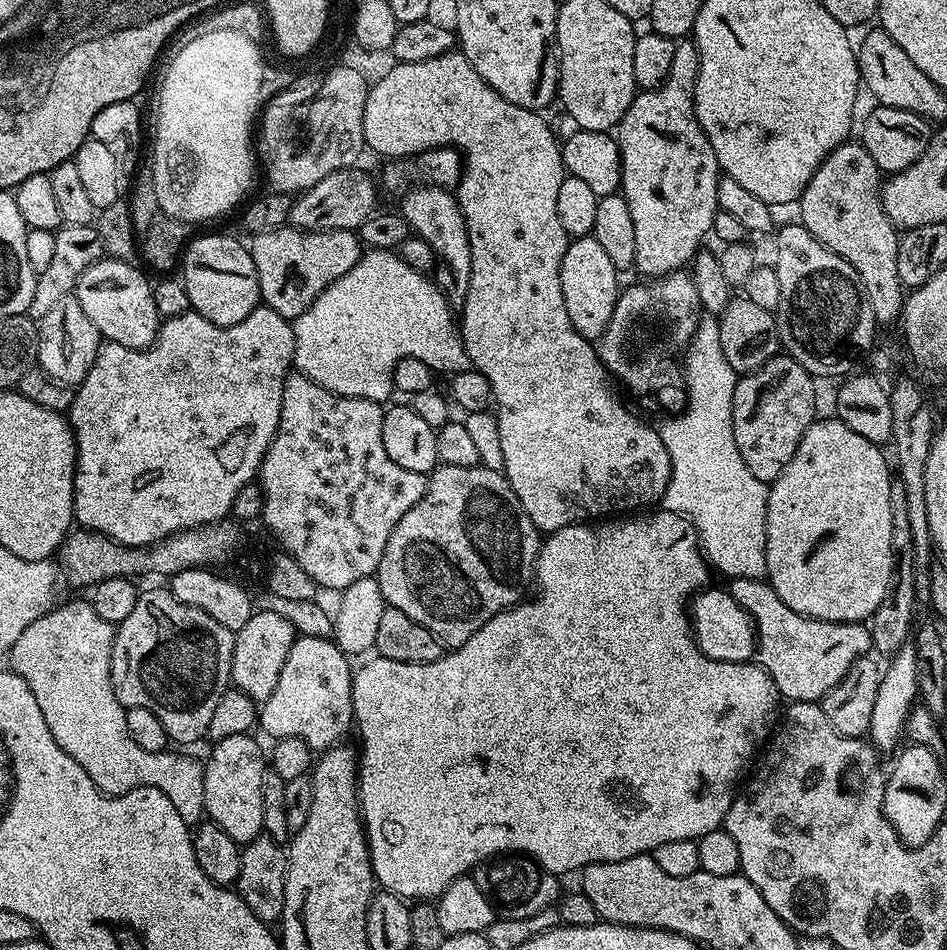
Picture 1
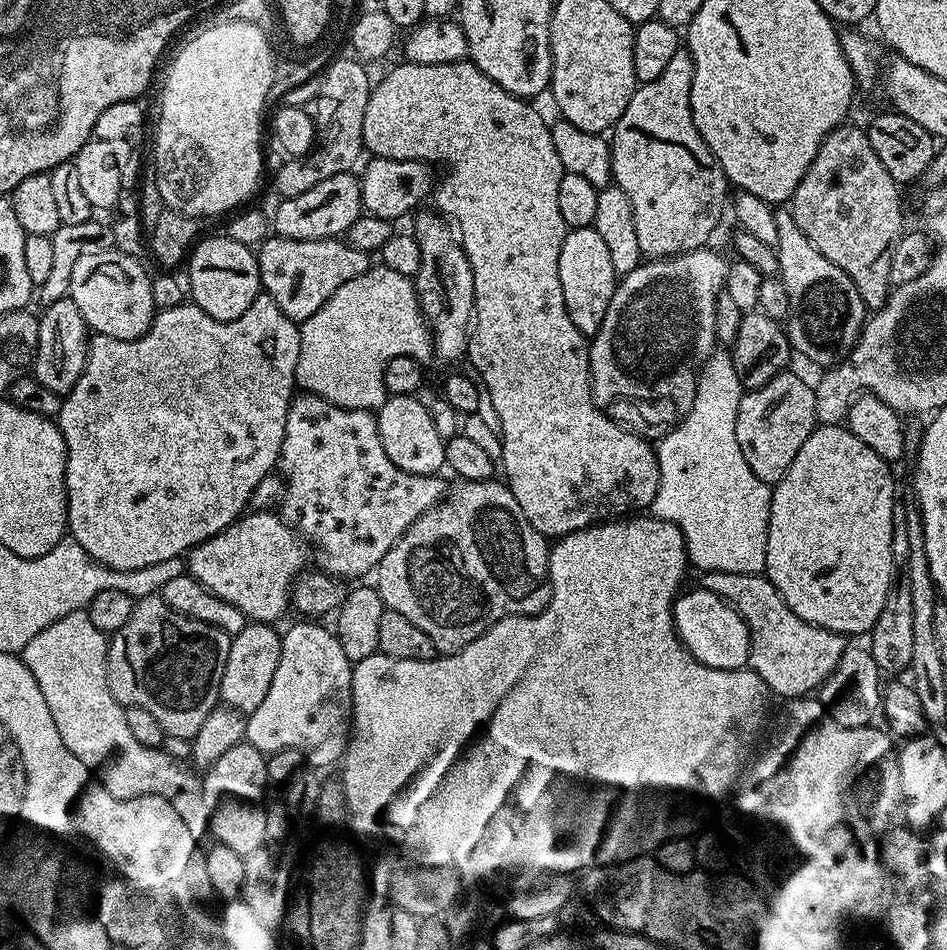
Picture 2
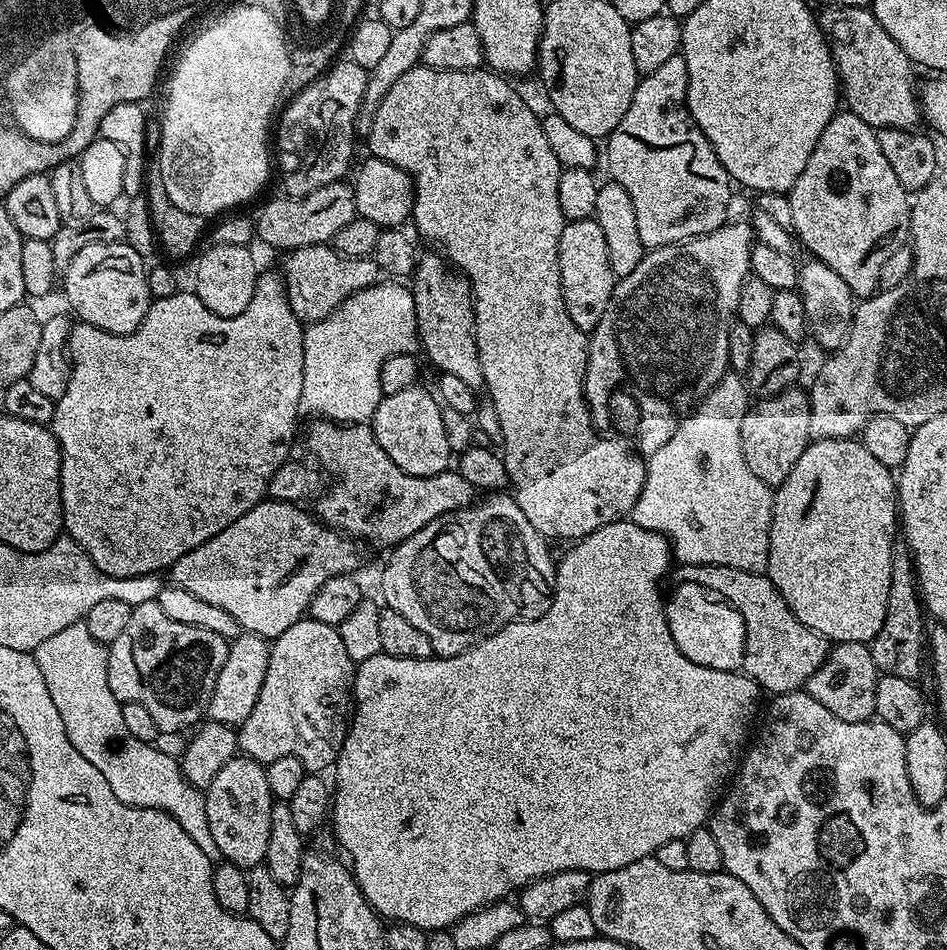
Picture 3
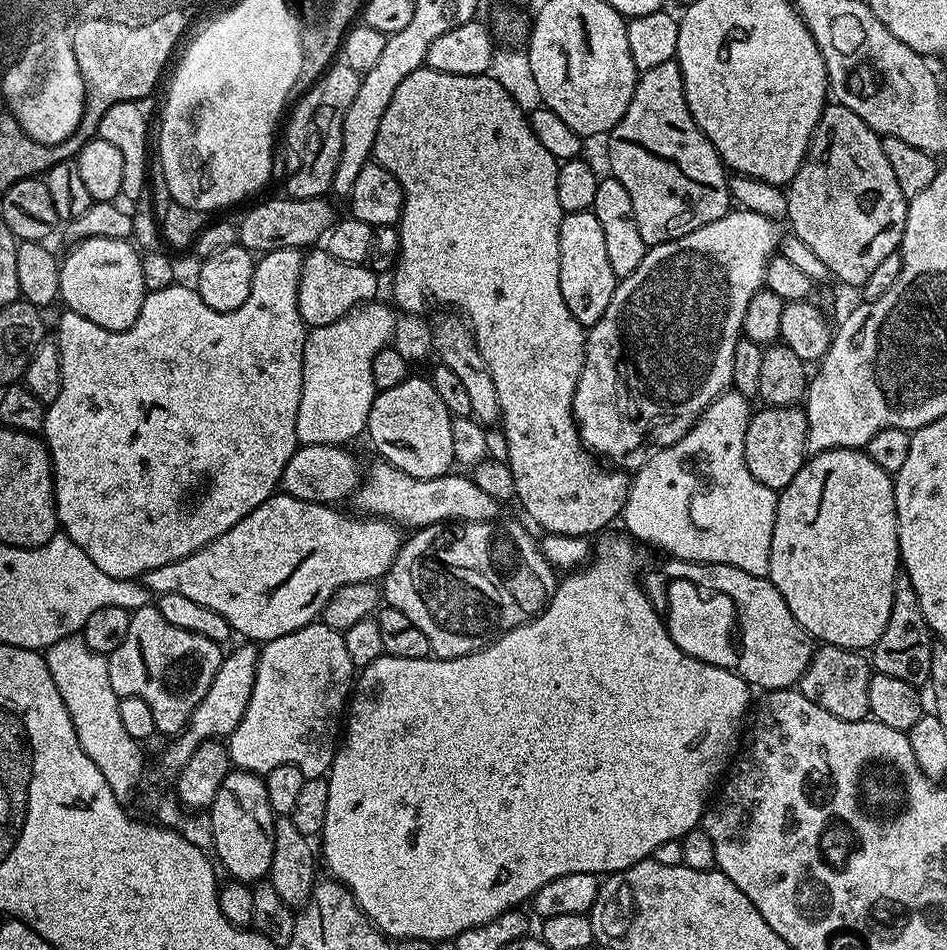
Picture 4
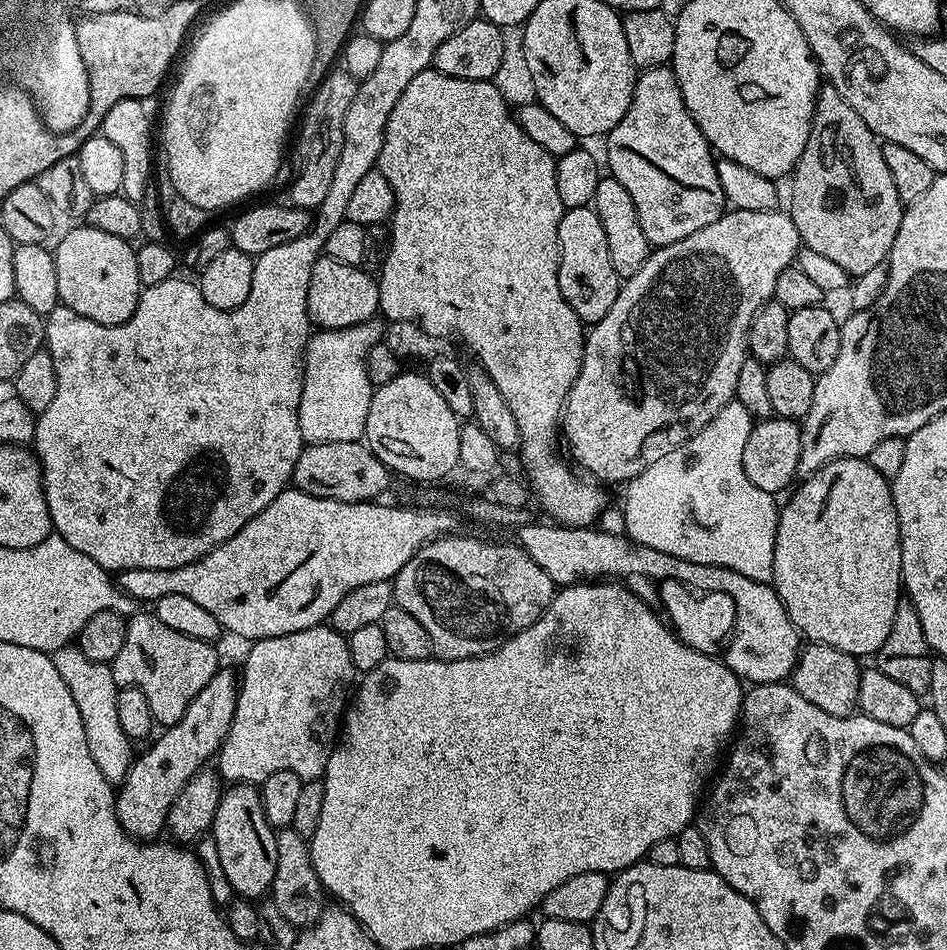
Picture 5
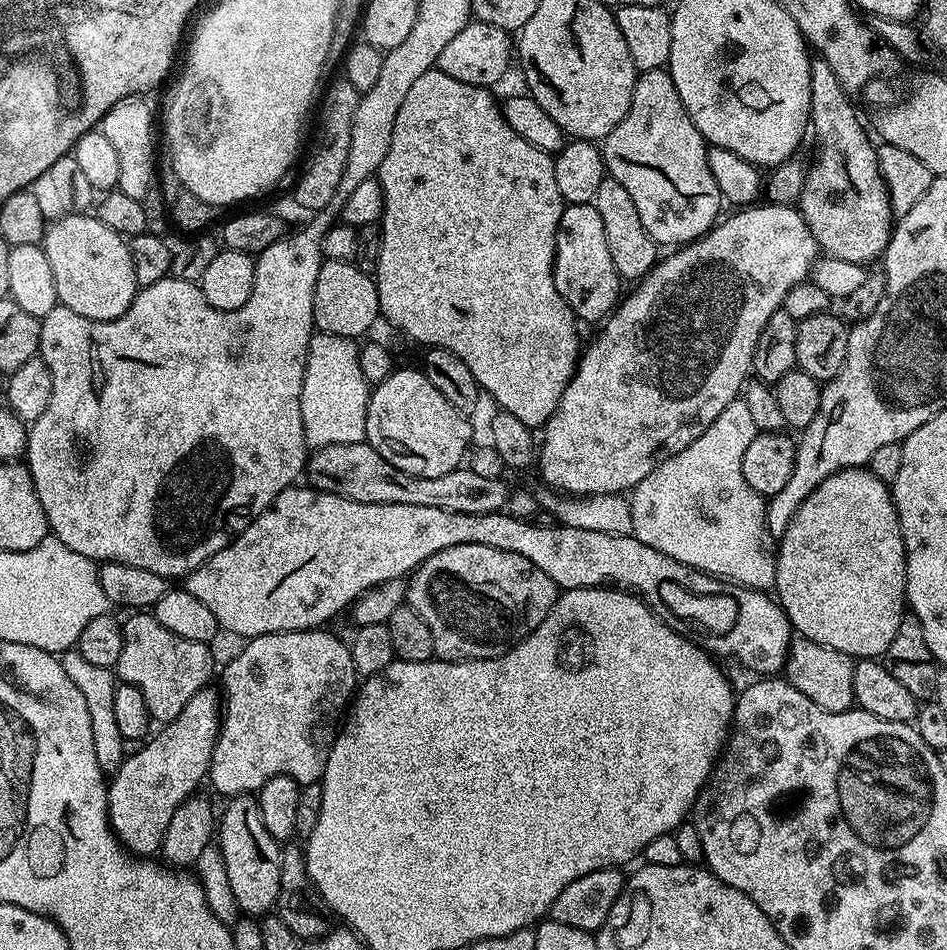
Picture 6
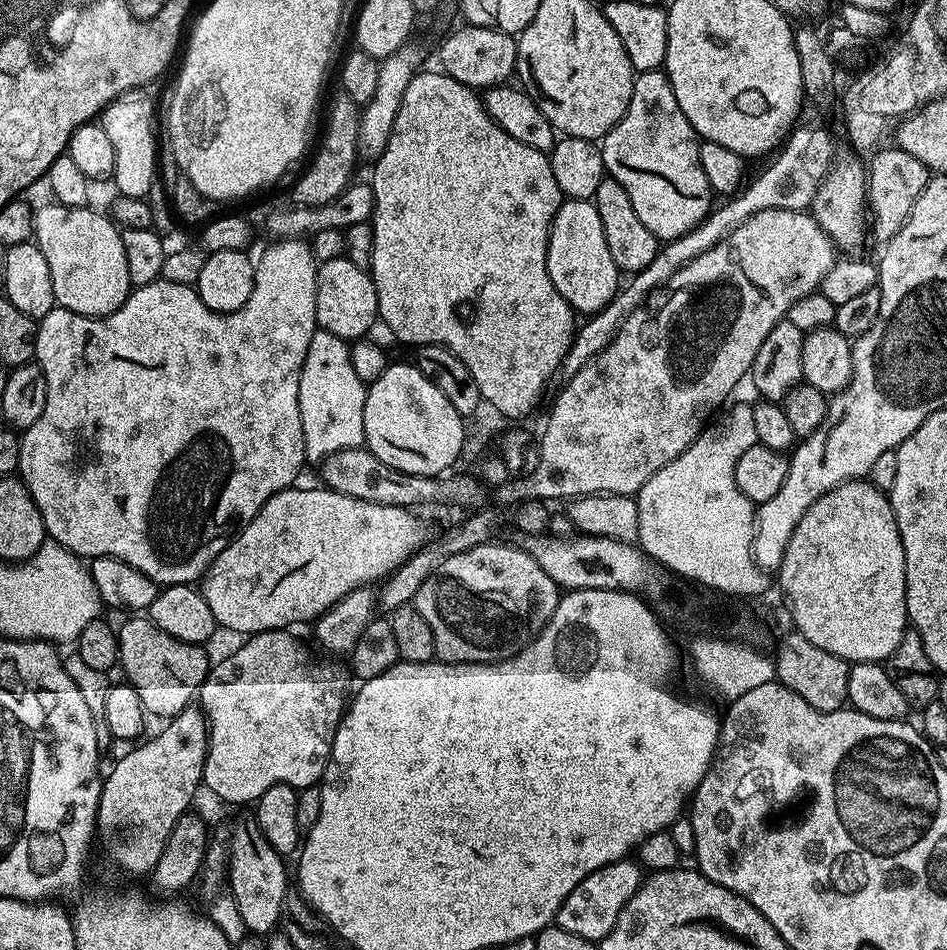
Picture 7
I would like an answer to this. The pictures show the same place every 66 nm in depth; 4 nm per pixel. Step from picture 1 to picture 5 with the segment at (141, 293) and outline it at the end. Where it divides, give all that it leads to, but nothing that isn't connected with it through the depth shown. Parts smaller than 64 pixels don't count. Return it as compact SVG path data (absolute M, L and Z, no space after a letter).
M72 228L60 240L60 245L54 248L56 269L58 270L58 294L60 304L74 310L82 318L90 318L99 324L121 324L134 314L140 301L142 285L138 278L138 262L136 248L131 243L114 234L106 234L106 230L89 228Z

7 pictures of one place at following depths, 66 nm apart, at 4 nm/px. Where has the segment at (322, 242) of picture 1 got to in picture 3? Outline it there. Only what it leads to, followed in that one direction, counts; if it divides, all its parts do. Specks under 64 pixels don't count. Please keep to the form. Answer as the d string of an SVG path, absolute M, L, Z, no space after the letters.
M311 244L291 249L284 260L284 293L288 296L290 310L307 326L326 318L346 298L358 290L368 288L381 279L382 273L372 258L341 256L328 244Z

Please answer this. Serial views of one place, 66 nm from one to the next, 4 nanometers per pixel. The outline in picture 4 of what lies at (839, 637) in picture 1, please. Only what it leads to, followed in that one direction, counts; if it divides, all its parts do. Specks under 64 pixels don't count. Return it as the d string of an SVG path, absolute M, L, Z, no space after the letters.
M673 558L665 560L664 572L669 581L682 579L692 582L701 590L726 595L733 602L738 617L739 653L734 668L748 685L756 687L757 684L758 687L764 688L763 690L779 690L799 685L806 666L812 661L814 641L808 635L808 631L794 618L794 614L790 614L790 606L786 606L786 598L782 598L782 594L778 594L772 580L767 576L756 577L754 574L746 573L745 570L740 570L737 566L723 565L722 562L704 564Z

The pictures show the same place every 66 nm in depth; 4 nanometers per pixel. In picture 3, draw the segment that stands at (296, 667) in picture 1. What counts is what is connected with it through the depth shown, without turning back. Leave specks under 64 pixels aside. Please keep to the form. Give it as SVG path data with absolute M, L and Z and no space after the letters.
M305 618L294 622L294 626L290 626L280 636L275 637L274 643L270 648L270 662L266 666L266 682L262 682L262 690L258 694L258 702L254 706L254 710L250 714L250 718L246 718L244 723L238 728L238 748L245 756L249 756L252 760L256 760L259 764L267 766L270 762L274 762L274 758L286 758L293 756L302 762L302 766L312 774L320 774L325 770L331 769L336 763L337 756L340 755L340 748L344 745L346 735L346 721L350 716L350 701L352 700L352 682L354 679L354 661L350 658L350 654L346 654L346 646L342 646L342 638L340 637L339 627L332 627L326 622L320 622L311 618Z

